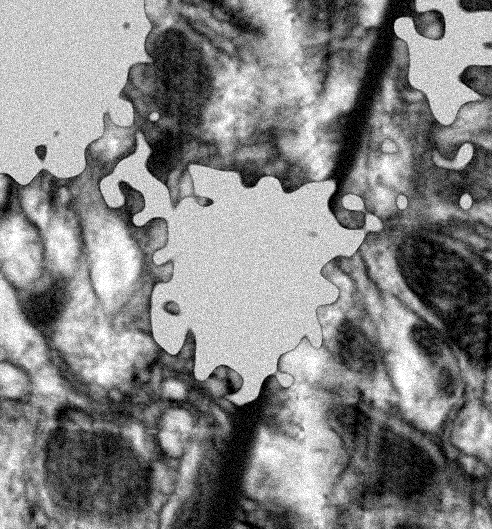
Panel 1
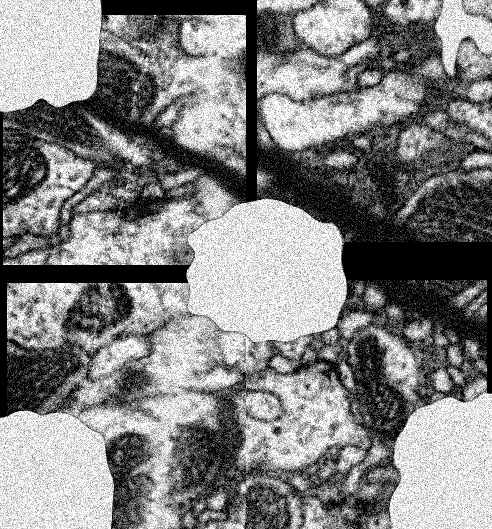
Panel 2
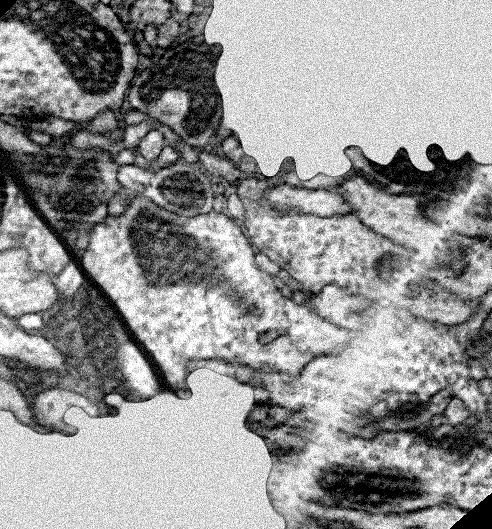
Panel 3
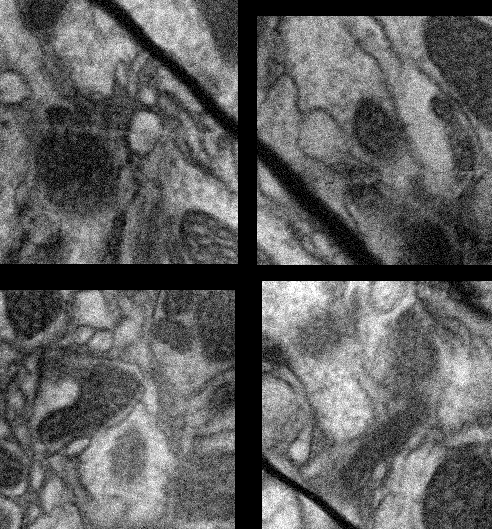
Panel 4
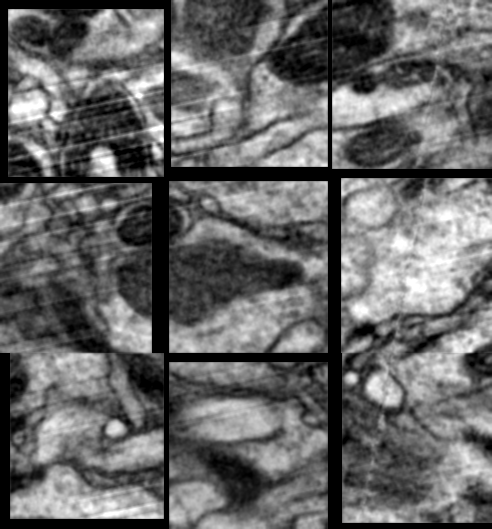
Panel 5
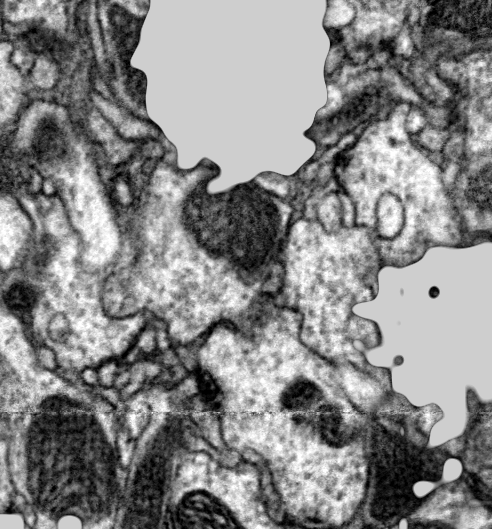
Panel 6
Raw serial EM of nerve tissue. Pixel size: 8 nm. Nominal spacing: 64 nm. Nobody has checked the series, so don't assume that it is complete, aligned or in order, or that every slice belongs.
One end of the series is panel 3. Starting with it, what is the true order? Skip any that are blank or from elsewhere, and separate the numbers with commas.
3, 5, 4, 1, 2, 6

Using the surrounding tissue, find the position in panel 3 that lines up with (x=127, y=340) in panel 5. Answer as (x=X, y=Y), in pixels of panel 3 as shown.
(x=102, y=272)

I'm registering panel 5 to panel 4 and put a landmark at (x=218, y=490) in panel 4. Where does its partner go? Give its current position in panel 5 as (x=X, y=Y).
(x=229, y=11)

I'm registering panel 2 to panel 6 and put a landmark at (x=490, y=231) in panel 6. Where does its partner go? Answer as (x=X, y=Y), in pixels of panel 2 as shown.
(x=236, y=505)

